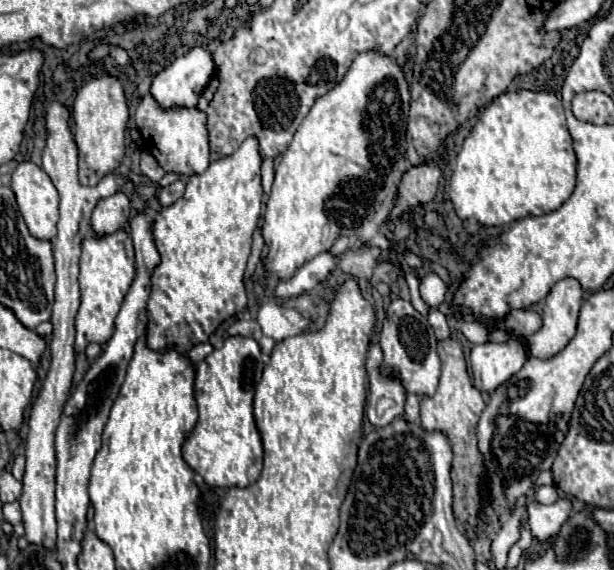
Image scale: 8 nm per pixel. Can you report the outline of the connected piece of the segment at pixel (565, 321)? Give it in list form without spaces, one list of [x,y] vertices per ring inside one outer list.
[[[565,277],[565,279],[557,281],[545,297],[545,307],[543,307],[543,313],[541,313],[543,327],[535,335],[525,339],[527,353],[533,355],[533,357],[541,357],[541,359],[557,355],[557,351],[561,351],[561,347],[565,347],[565,343],[569,343],[569,339],[573,339],[573,335],[575,335],[581,301],[583,301],[583,289],[581,289],[577,279]]]

